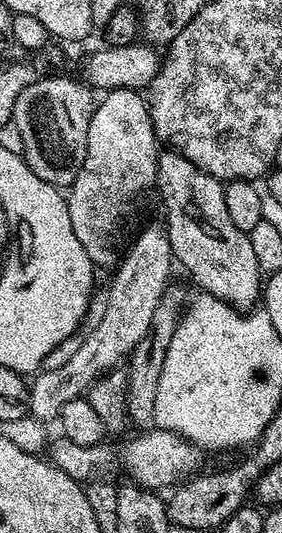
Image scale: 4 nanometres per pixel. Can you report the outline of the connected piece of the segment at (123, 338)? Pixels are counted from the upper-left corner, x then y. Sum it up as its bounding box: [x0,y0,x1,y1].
[28,226,170,425]

